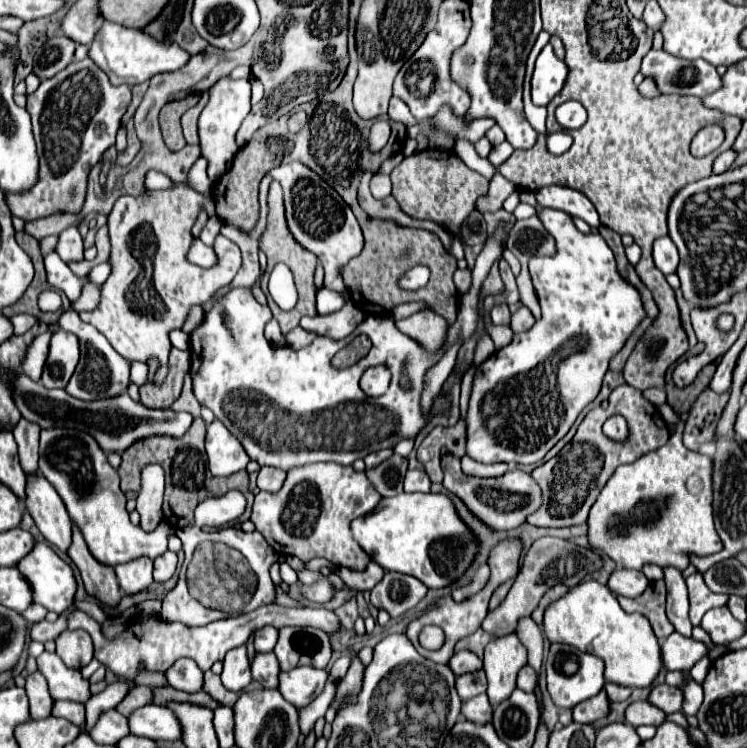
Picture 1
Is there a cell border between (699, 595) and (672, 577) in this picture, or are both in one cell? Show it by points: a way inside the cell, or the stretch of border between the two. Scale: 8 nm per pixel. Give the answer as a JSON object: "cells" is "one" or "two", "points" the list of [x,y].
{"cells":"two","points":[[685,580],[687,584],[690,601],[689,617],[690,622],[693,624],[693,627]]}

